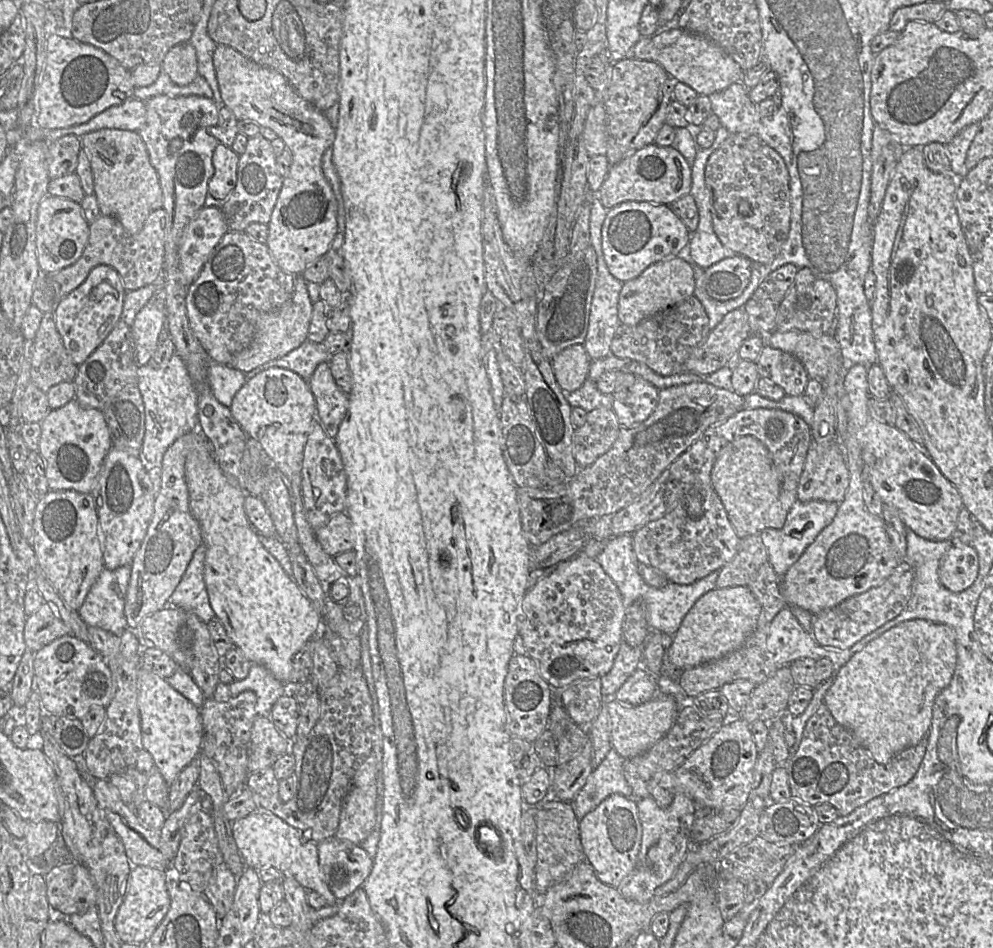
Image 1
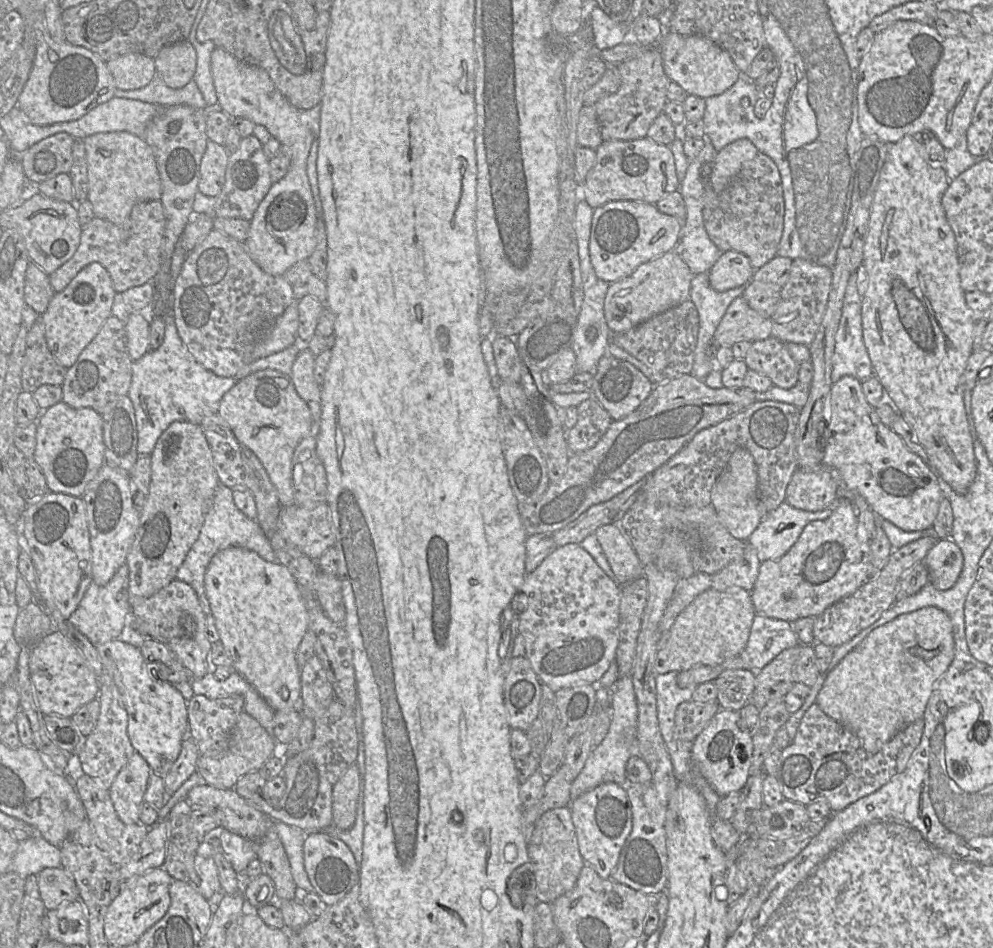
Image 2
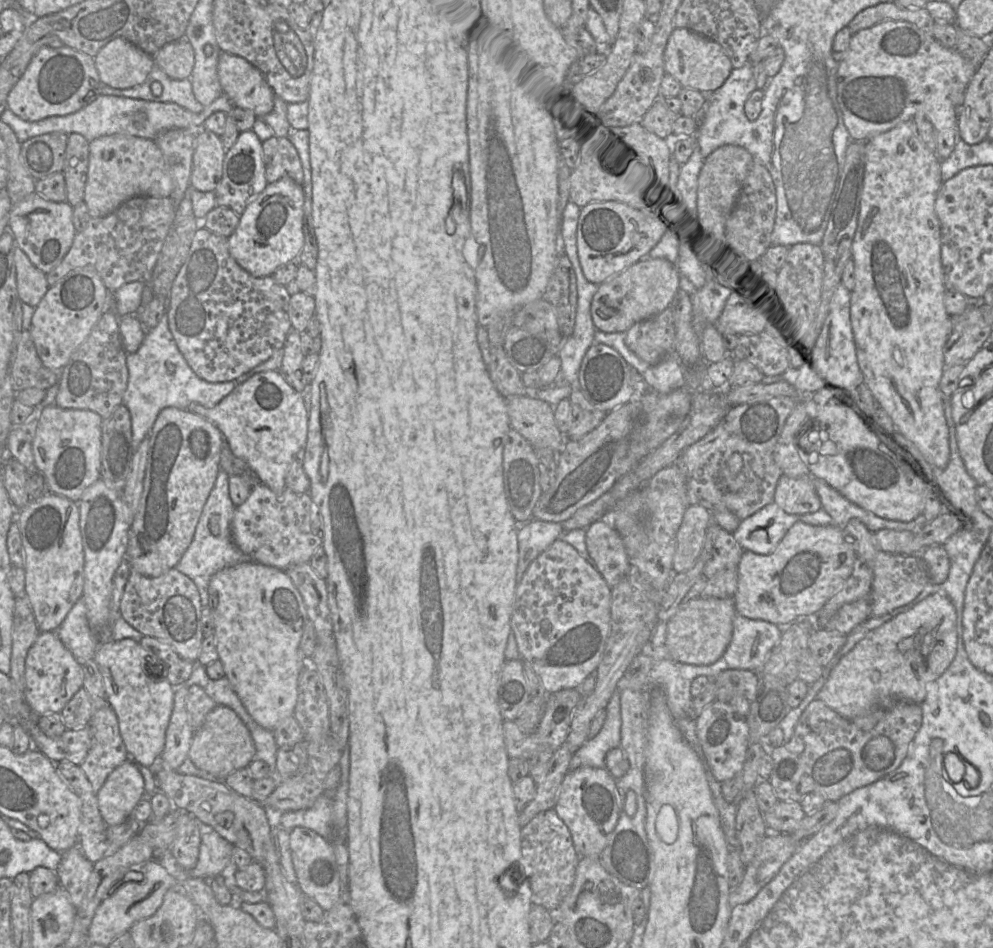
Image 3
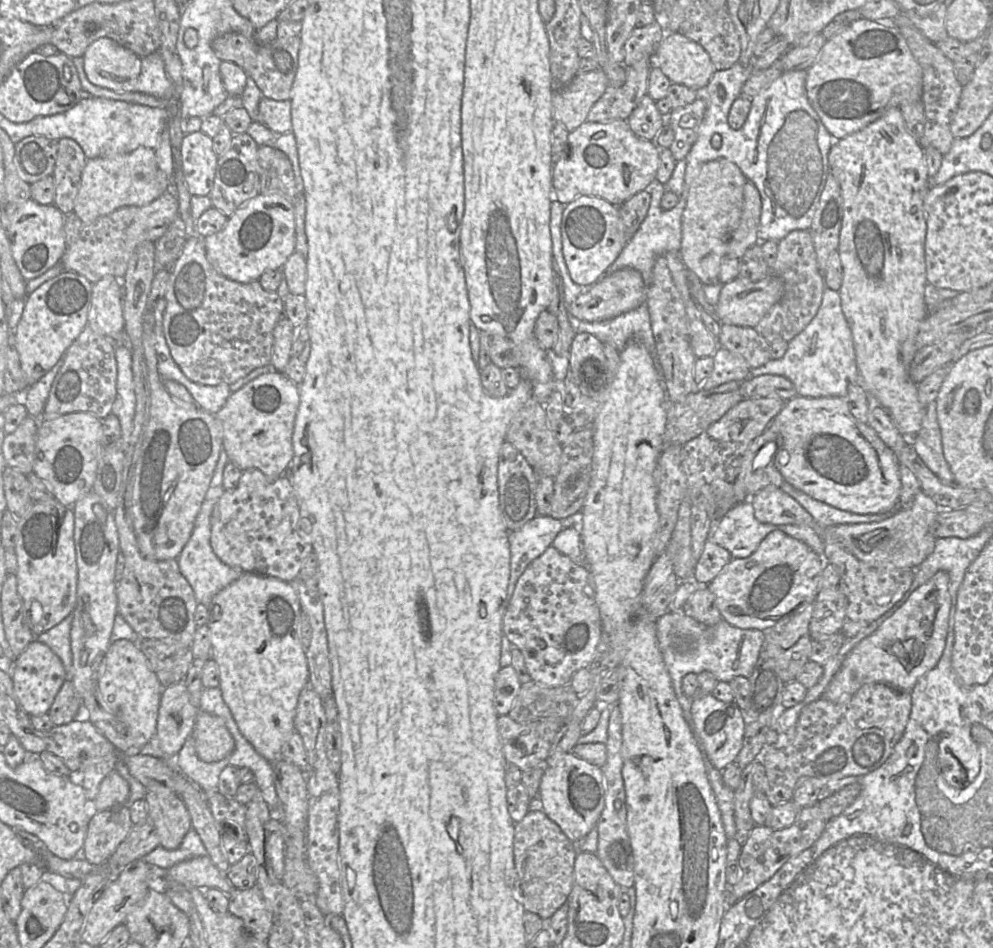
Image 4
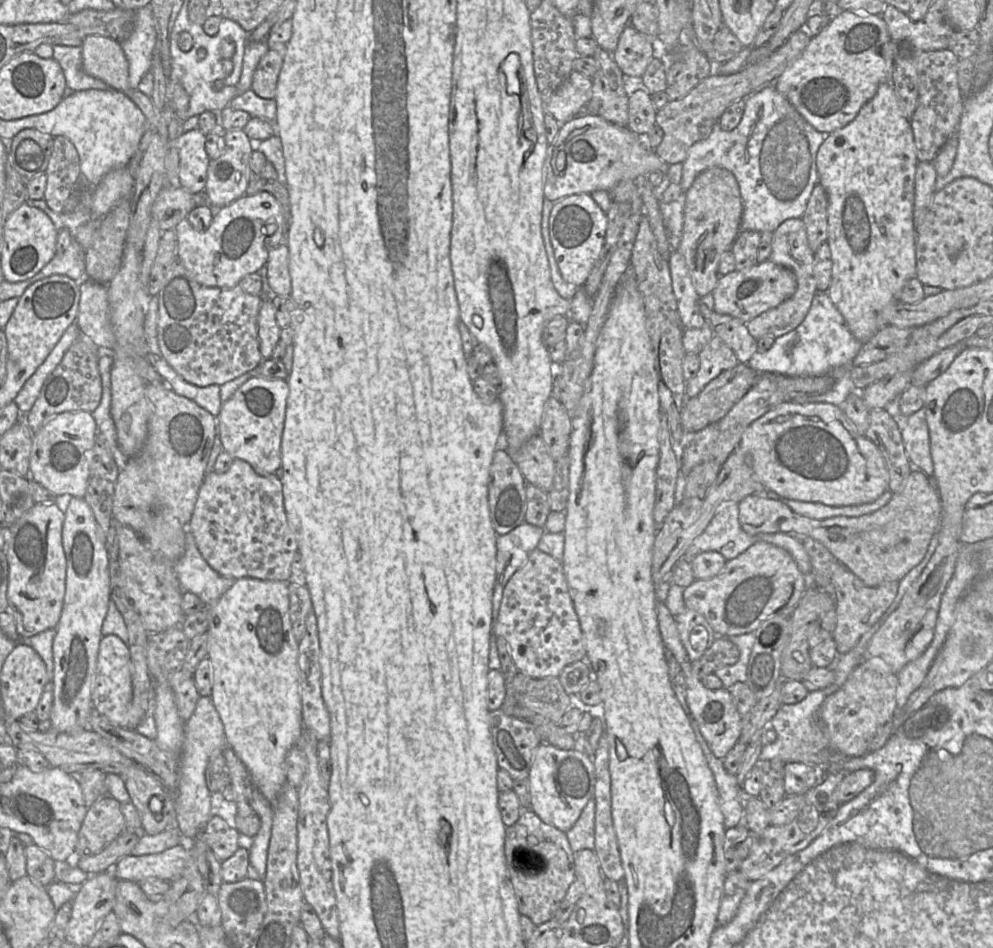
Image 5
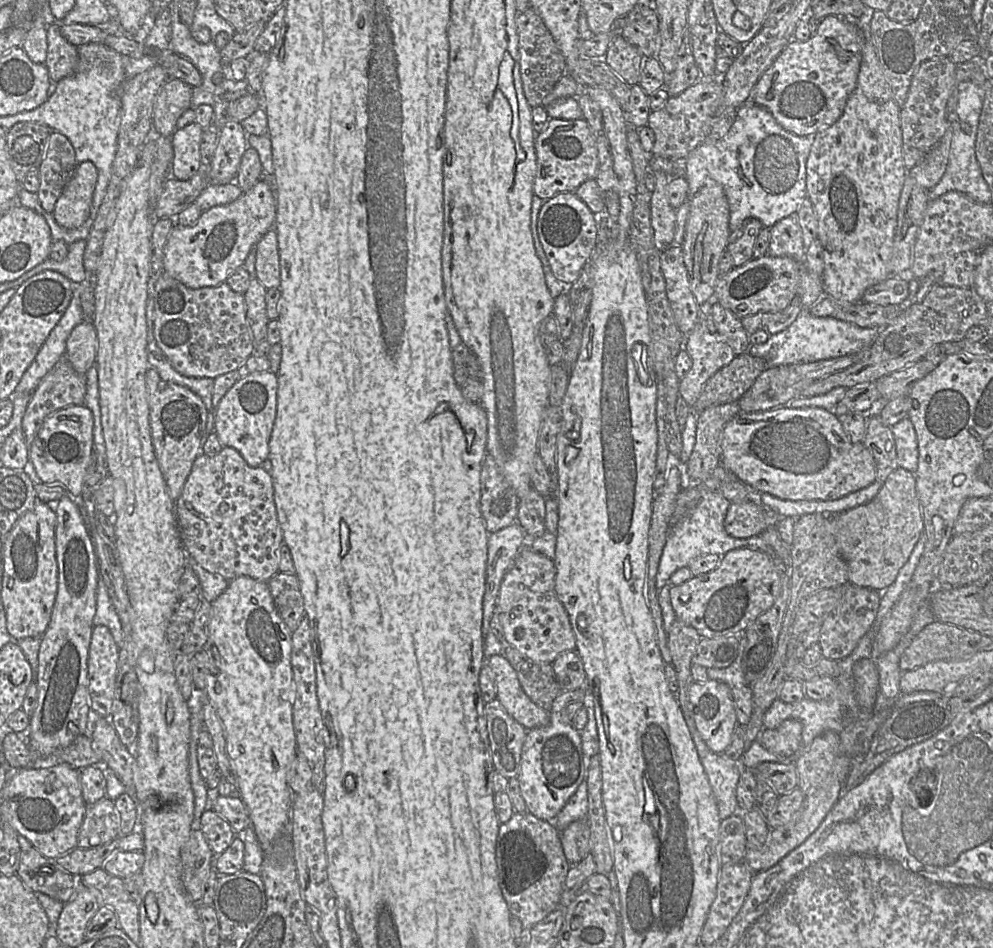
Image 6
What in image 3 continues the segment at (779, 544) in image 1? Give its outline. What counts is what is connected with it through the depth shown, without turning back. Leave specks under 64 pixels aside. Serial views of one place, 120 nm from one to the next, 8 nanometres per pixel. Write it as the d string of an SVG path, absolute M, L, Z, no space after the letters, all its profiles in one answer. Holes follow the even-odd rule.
M771 503L741 520L732 534L744 551L769 555L775 551L786 532L798 521L814 526L826 526L831 524L832 519L823 509L812 514L792 515L787 514L775 503Z

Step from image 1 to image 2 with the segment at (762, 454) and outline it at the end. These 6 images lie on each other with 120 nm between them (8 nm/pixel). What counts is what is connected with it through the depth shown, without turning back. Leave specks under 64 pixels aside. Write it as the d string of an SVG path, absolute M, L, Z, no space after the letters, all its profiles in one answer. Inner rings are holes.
M736 449L730 456L723 473L718 477L710 492L711 505L719 520L736 539L747 541L767 513L761 509L758 498L758 474L751 453Z

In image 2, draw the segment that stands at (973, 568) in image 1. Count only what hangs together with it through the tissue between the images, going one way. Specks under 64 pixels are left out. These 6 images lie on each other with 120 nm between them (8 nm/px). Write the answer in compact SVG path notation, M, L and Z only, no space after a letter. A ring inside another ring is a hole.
M950 538L940 539L928 551L924 564L929 572L930 583L939 590L948 590L961 574L963 555Z

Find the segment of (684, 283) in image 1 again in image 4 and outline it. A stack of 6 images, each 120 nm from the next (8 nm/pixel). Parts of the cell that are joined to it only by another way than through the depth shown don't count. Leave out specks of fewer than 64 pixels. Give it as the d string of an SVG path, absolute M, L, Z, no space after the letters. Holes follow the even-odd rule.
M625 268L604 275L593 284L588 291L568 306L568 314L571 318L577 318L588 322L598 322L614 318L620 314L633 310L645 303L647 283L642 274L632 268Z

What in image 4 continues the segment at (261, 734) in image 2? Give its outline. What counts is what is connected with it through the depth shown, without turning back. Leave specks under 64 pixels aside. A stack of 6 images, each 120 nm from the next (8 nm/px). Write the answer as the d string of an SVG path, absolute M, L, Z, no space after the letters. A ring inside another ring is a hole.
M198 712L192 738L197 756L207 763L225 759L235 748L224 720L207 712Z

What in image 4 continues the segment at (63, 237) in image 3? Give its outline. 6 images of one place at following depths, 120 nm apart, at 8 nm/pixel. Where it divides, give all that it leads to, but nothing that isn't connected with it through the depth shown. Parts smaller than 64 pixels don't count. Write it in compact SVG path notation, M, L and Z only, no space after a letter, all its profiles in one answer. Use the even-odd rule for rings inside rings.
M33 199L19 206L12 216L5 231L9 237L13 259L26 281L41 276L61 261L67 248L64 234L65 216L54 204L39 204Z

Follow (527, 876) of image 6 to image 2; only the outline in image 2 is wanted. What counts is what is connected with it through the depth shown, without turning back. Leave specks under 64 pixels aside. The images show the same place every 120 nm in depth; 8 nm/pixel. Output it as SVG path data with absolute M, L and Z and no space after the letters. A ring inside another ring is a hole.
M570 807L548 810L539 818L527 844L527 851L533 873L529 874L530 888L526 894L533 894L540 902L551 904L572 890L585 862L579 852Z

